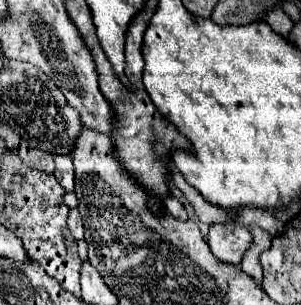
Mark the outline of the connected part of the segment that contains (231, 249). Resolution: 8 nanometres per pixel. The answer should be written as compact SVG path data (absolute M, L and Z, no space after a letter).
M217 223L209 227L207 245L223 263L239 265L251 247L251 233L237 223Z

